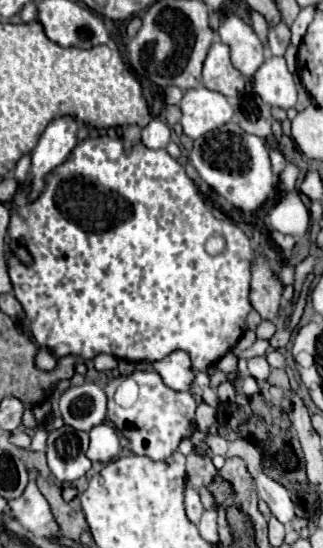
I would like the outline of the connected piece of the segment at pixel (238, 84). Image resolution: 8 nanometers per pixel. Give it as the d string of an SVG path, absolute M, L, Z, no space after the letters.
M214 42L208 50L202 70L202 84L208 90L222 92L224 96L234 96L244 90L244 76L230 62L230 48L222 42Z

